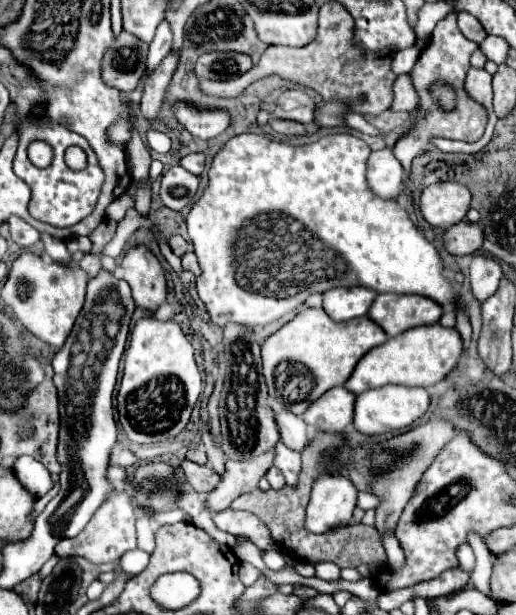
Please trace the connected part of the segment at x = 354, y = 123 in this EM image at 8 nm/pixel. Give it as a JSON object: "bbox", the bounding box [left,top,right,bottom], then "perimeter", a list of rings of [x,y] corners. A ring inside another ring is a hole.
{"bbox":[344,113,380,135],"perimeter":[[[346,113],[344,115],[346,123],[352,127],[352,129],[358,129],[362,133],[368,133],[368,135],[378,135],[380,131],[376,131],[376,127],[372,127],[362,115],[356,115],[356,113]]]}

